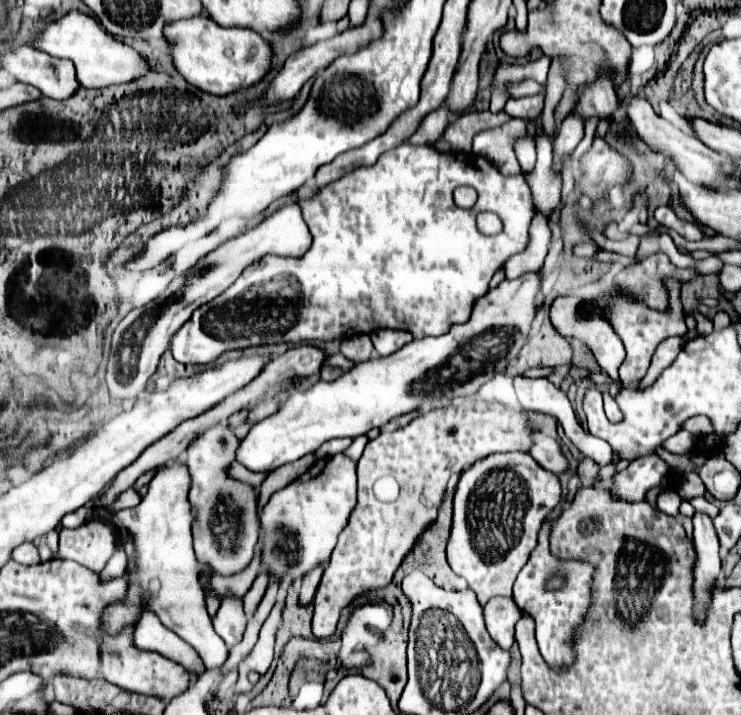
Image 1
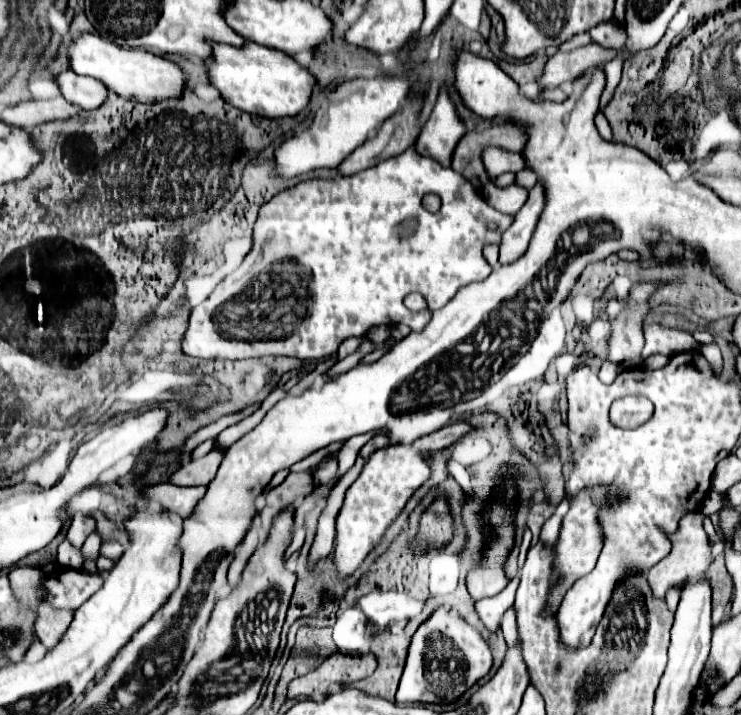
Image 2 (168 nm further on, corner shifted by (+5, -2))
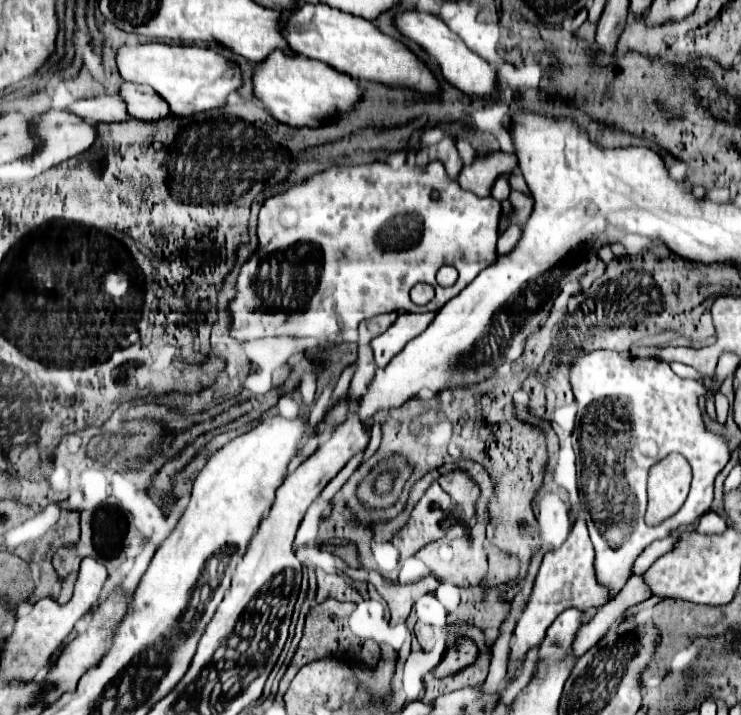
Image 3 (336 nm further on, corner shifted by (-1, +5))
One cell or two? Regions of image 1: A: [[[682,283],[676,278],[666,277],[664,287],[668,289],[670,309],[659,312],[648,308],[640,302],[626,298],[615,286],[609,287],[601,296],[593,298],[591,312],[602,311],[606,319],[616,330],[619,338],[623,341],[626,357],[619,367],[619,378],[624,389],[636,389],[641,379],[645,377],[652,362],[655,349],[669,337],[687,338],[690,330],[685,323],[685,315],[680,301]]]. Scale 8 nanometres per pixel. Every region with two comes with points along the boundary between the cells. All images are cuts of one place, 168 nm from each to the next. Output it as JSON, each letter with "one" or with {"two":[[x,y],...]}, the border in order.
{"A":"one"}

